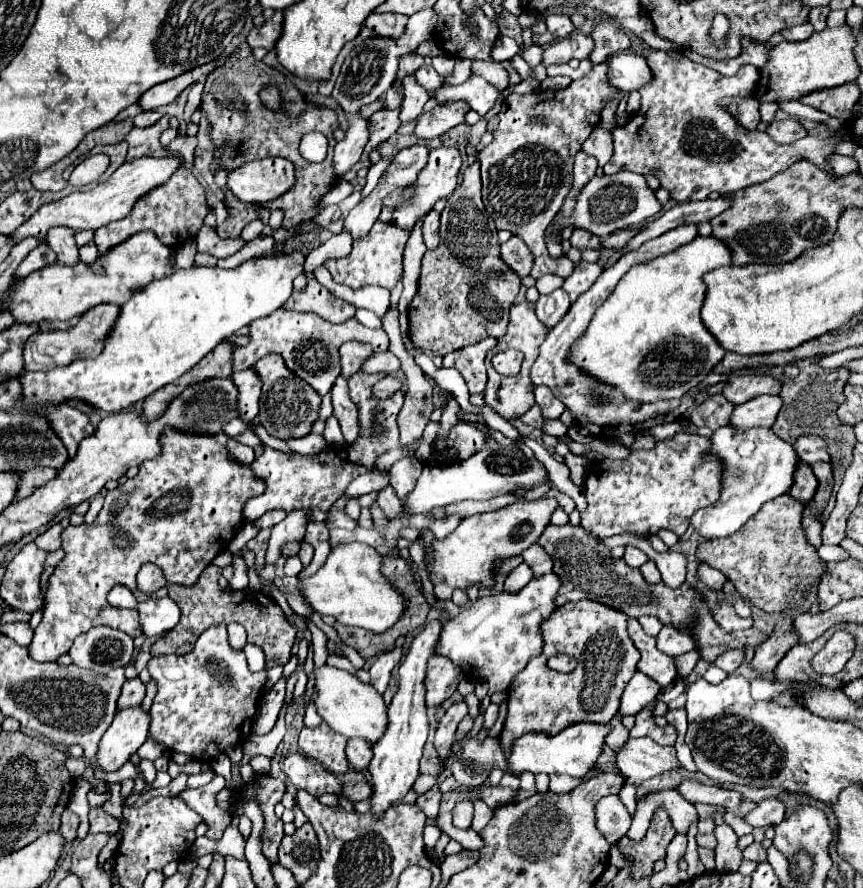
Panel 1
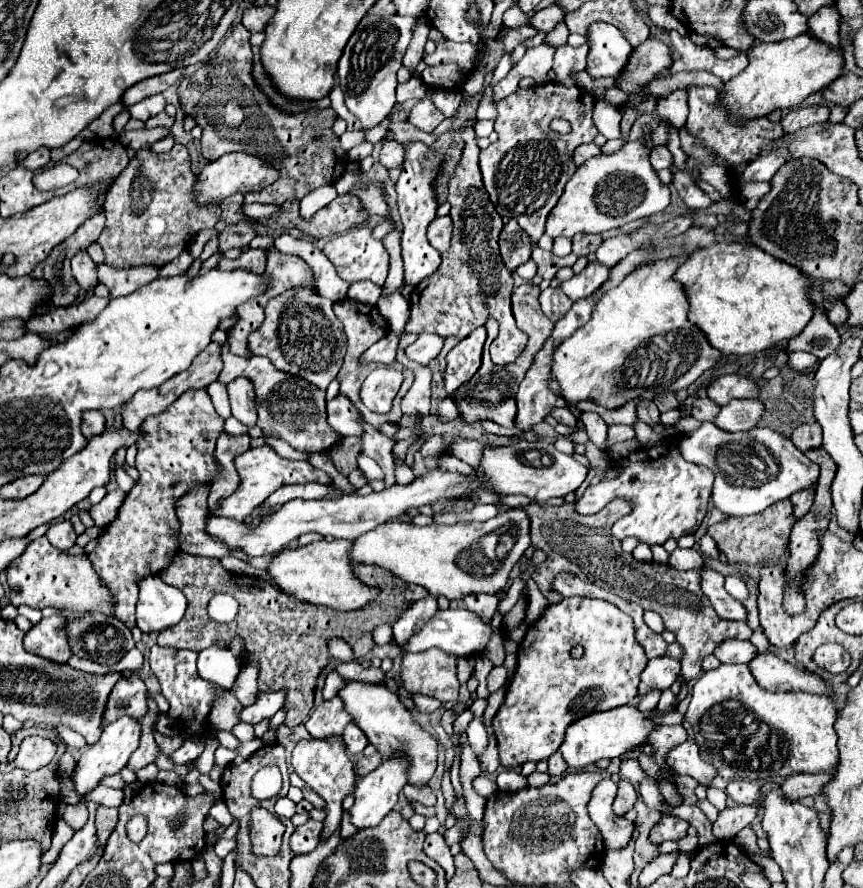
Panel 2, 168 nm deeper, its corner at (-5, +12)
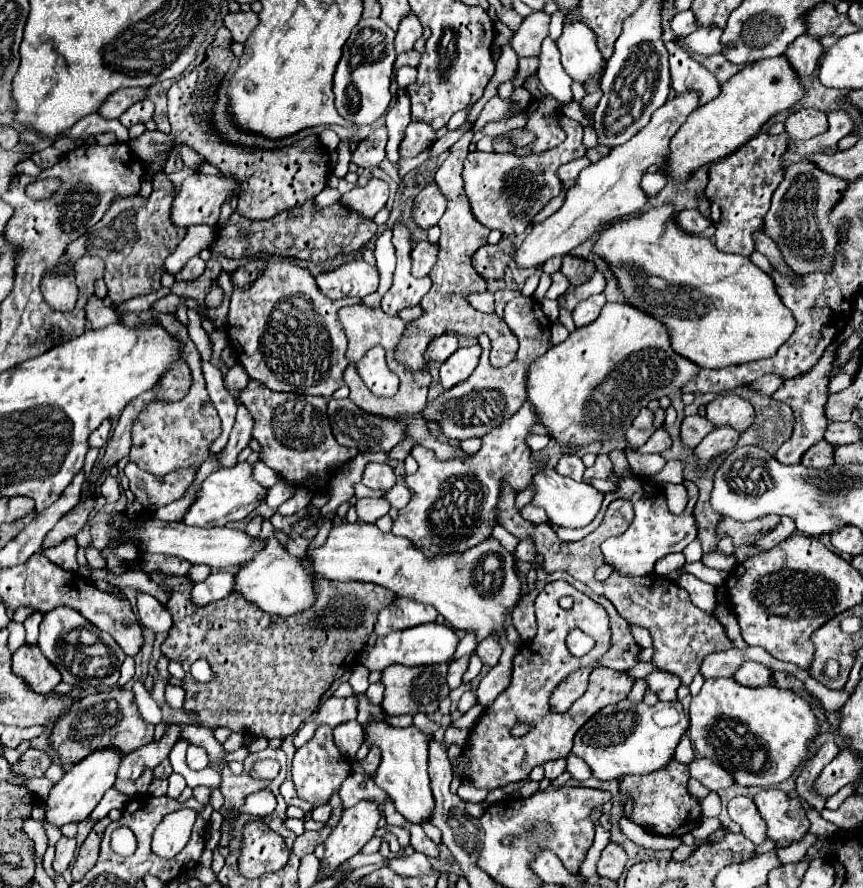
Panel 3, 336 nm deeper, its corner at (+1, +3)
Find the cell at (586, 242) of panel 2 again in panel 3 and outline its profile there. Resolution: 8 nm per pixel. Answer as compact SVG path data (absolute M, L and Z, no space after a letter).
M566 255L566 257L562 259L560 273L570 281L572 287L578 287L578 285L586 283L586 281L594 275L594 265L592 265L590 261L584 261L584 259Z

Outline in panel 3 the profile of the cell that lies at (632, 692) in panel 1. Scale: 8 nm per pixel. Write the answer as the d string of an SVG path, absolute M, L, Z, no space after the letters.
M652 671L648 677L648 689L652 689L660 701L674 701L676 691L680 687L680 679L676 675L670 675L666 671Z

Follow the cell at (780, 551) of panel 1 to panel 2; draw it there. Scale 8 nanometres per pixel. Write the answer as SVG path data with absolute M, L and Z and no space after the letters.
M780 500L766 508L760 514L744 516L744 518L726 518L718 524L712 524L708 528L708 534L714 538L718 550L728 558L730 564L742 564L742 566L766 566L768 562L778 562L790 544L790 530L796 524L792 502Z

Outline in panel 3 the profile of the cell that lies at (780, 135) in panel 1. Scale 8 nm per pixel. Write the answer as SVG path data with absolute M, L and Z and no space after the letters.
M800 109L786 119L786 133L792 141L812 139L828 129L828 119L824 111L818 109Z

